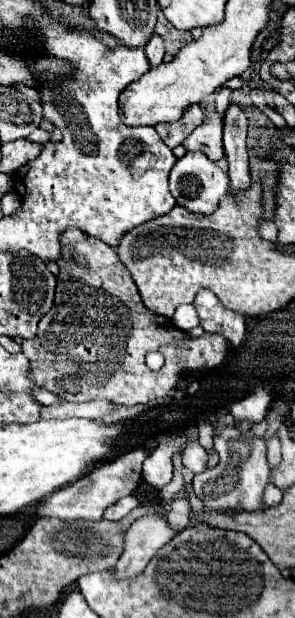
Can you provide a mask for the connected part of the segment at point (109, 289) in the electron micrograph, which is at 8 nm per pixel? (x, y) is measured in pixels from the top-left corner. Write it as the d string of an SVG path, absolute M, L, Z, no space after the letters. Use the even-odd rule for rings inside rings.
M68 229L62 233L62 259L58 261L58 267L60 275L54 307L38 323L36 339L22 341L22 353L30 359L30 379L34 385L48 389L68 403L108 399L118 405L138 405L169 396L184 373L214 369L226 357L228 343L222 335L204 333L202 337L192 337L184 331L178 331L170 319L146 309L136 283L116 257L114 247L88 237L78 229ZM150 351L160 351L166 357L166 363L160 371L150 371L146 367L144 357Z

